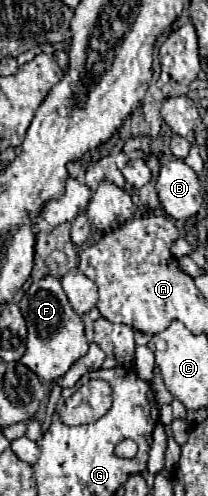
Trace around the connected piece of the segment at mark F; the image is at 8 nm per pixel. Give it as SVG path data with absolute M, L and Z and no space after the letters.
M44 277L32 283L20 301L20 311L28 327L26 355L20 359L20 363L30 367L40 379L60 379L82 355L86 355L88 339L84 335L84 323L70 307L70 301L56 277Z

